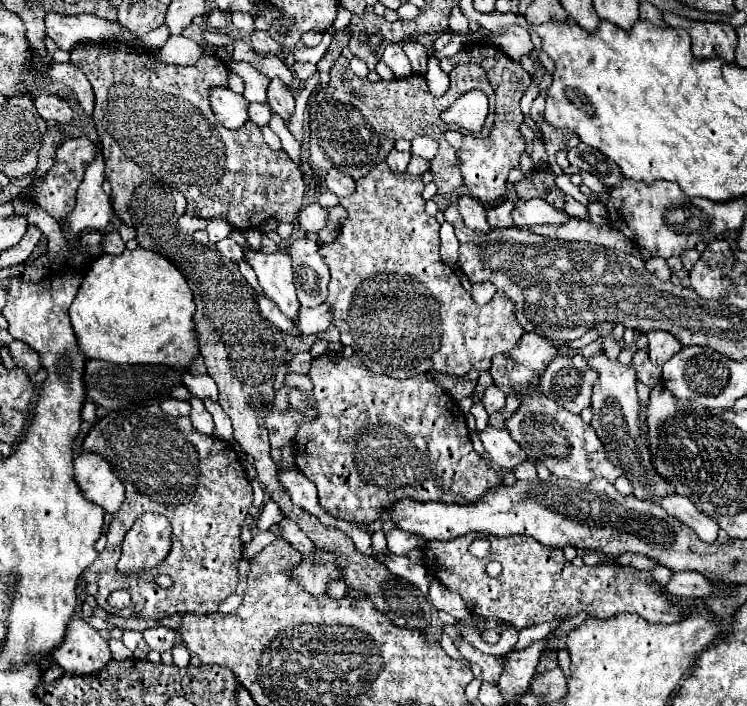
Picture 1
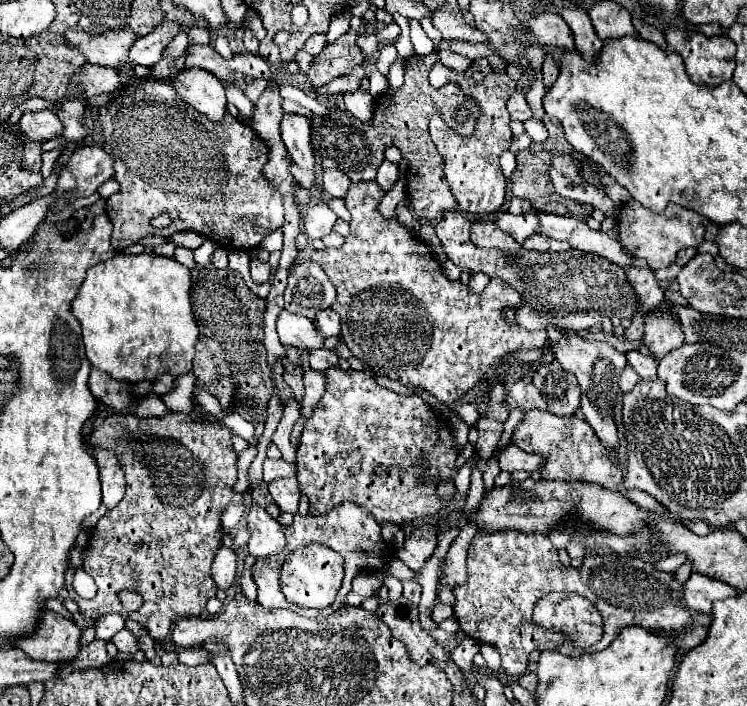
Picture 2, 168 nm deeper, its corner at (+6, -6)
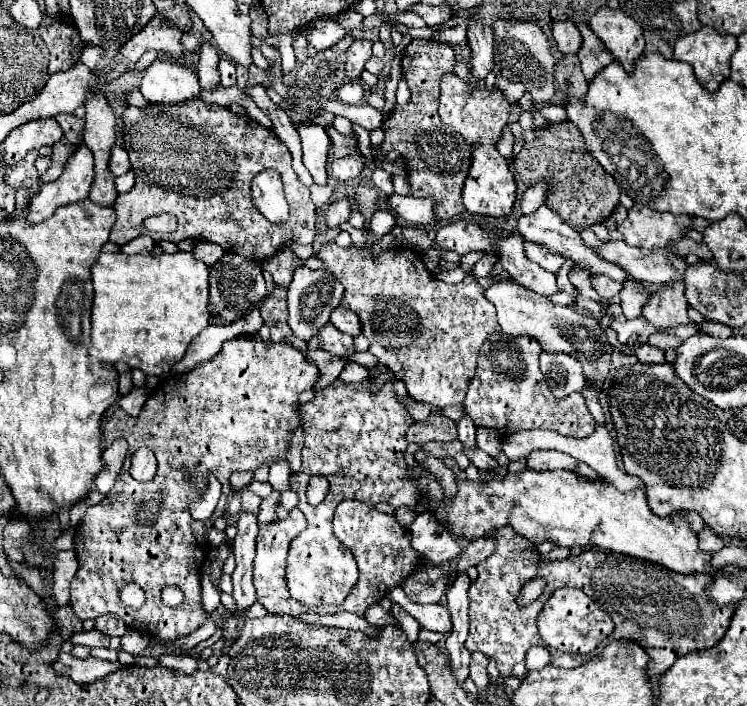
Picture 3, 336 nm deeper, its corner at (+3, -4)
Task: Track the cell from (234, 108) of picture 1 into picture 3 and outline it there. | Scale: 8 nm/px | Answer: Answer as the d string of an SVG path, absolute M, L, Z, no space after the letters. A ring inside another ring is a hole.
M159 58L145 70L143 94L153 104L187 102L197 98L199 92L201 86L191 68Z

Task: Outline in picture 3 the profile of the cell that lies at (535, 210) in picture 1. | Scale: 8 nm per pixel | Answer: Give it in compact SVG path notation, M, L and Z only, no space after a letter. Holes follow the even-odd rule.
M583 228L583 230L581 230L581 238L583 238L583 242L585 242L589 248L599 248L599 254L601 254L605 260L609 260L609 262L621 266L623 270L629 272L631 278L641 280L641 282L651 282L651 284L681 282L685 270L689 268L689 264L685 262L685 258L675 256L675 254L671 254L671 252L667 252L667 250L657 250L657 248L651 248L651 250L631 248L631 246L627 246L623 240L621 240L621 242L607 242L607 244L603 244L603 242L599 242L599 238L597 238L589 228Z

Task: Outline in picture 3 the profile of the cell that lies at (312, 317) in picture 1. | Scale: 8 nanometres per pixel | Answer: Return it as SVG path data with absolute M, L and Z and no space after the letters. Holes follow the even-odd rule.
M337 308L337 310L333 310L333 314L331 314L331 324L335 326L335 328L339 328L341 332L347 333L350 336L358 336L361 334L361 322L359 322L359 318L357 318L357 314L353 314L351 310L345 310L345 308Z

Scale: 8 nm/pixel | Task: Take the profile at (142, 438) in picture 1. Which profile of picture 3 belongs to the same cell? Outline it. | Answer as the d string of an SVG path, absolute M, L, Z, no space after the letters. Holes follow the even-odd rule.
M241 334L233 340L223 342L219 354L215 354L207 362L201 362L187 374L161 380L159 386L149 394L137 418L131 418L123 410L115 410L113 416L103 426L103 440L115 440L117 436L125 438L129 442L129 454L133 454L141 446L151 448L159 462L159 480L151 480L151 482L133 480L129 474L129 458L127 458L121 468L121 474L117 476L117 482L113 484L113 490L109 490L103 502L91 506L85 512L85 518L75 530L75 538L73 538L77 560L79 560L79 570L71 580L71 608L75 616L79 620L99 618L105 614L117 616L127 624L127 628L139 630L145 636L159 638L165 642L195 632L205 622L205 612L201 608L199 572L211 548L207 542L207 530L213 526L213 522L219 516L225 514L229 478L219 476L223 494L217 504L217 510L209 520L203 522L193 520L189 514L189 502L201 496L209 472L231 472L231 474L243 470L255 472L261 466L271 466L273 462L285 460L291 436L299 428L297 398L303 390L313 390L317 378L319 378L319 368L301 350L293 348L291 342L269 340L269 344L265 346L259 334L251 334L251 336ZM159 492L165 500L159 518L151 524L139 524L133 518L133 502L145 500L149 496L159 496ZM127 582L137 582L143 588L145 604L141 608L129 608L119 600L119 588L123 588ZM169 584L177 586L185 594L185 602L177 608L169 608L161 600L161 590Z

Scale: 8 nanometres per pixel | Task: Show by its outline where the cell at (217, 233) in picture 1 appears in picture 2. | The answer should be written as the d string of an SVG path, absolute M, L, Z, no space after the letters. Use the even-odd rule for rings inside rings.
M178 248L178 250L174 252L174 258L176 258L180 264L188 266L188 268L194 266L194 250L190 250L190 248Z

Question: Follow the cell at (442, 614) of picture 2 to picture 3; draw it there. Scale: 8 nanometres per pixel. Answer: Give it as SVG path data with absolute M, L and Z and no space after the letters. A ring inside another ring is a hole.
M393 588L389 594L389 600L399 604L407 614L411 614L425 630L433 632L451 632L451 616L449 610L441 604L413 604L411 600L405 600L405 592L401 588Z

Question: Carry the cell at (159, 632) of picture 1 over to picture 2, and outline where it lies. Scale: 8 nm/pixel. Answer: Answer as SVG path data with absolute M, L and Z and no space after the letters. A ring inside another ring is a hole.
M122 628L122 630L112 638L112 642L114 642L114 644L116 644L116 648L118 648L118 650L122 650L122 652L130 652L130 654L140 652L138 638L136 638L130 630L126 630L126 628Z

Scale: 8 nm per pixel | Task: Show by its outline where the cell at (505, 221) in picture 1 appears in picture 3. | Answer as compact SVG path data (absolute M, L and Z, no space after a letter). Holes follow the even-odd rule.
M541 206L535 214L521 216L521 218L517 220L517 230L519 230L519 234L523 236L523 240L541 244L541 246L549 248L553 254L561 254L561 256L565 256L565 258L571 258L579 268L585 268L585 270L589 270L591 274L605 274L605 276L609 276L611 280L617 280L617 282L625 282L625 280L629 278L629 274L625 274L625 270L621 270L621 266L613 266L611 262L605 262L605 260L597 254L597 250L589 250L589 248L583 244L579 232L575 232L569 224L565 224L563 218L561 218L555 210L551 210L551 208L547 208L547 206Z

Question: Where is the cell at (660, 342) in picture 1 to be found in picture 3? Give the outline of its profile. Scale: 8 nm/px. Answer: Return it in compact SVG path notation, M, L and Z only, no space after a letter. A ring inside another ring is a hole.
M671 282L655 290L643 306L643 316L657 328L669 328L687 324L687 298L683 294L683 282Z

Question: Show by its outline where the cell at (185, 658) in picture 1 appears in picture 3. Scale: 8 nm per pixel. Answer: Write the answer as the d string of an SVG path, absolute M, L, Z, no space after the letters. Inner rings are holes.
M163 654L159 658L159 662L167 668L173 668L173 670L179 670L183 674L193 674L197 670L197 662L195 658L191 656L179 656L179 654Z

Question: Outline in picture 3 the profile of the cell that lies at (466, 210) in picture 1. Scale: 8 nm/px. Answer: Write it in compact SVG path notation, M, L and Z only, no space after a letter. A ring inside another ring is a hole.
M501 236L499 240L499 260L509 276L519 282L521 286L537 292L537 294L557 294L559 288L555 284L555 274L543 270L541 266L533 264L523 250L523 240L519 236Z

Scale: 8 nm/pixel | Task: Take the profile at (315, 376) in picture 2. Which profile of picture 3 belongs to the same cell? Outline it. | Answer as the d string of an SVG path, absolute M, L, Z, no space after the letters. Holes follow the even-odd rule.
M321 348L309 350L307 356L319 366L319 372L321 372L321 376L319 376L319 380L317 380L317 384L315 384L313 390L321 390L323 386L333 384L333 382L337 380L337 376L341 374L343 366L347 364L345 358L335 358L335 356L331 356L329 352L325 352L325 350L321 350Z

